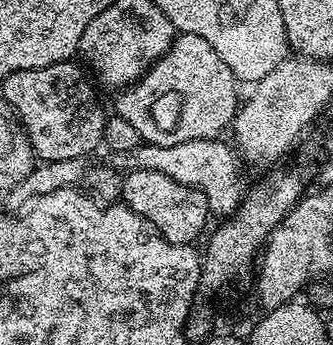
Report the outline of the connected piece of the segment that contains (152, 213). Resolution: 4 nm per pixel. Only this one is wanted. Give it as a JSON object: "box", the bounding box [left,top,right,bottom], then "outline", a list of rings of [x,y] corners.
{"box":[120,170,211,245],"outline":[[[128,170],[121,178],[120,200],[128,209],[135,211],[135,215],[151,223],[151,227],[155,227],[157,233],[163,235],[163,239],[176,245],[196,242],[196,237],[201,232],[206,232],[205,224],[211,221],[205,196],[198,189],[192,189],[171,179],[171,175],[163,175],[163,171]]]}

